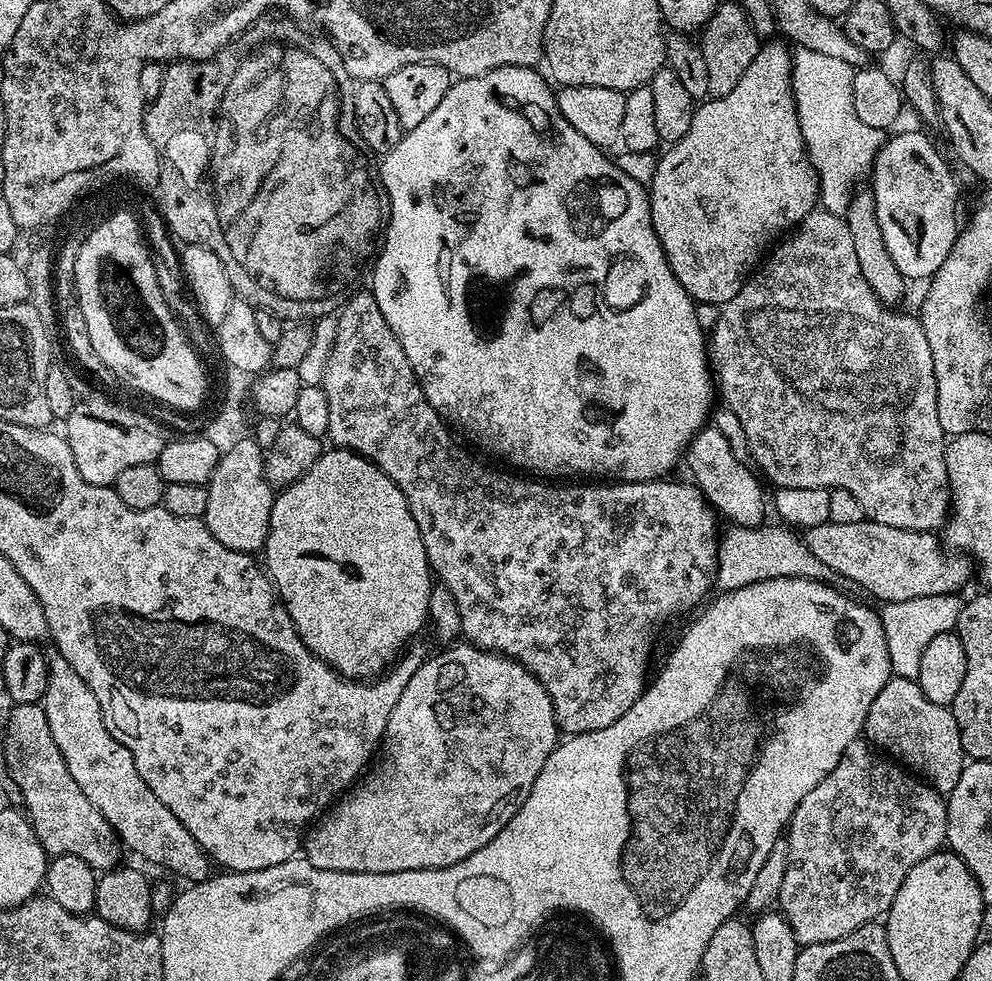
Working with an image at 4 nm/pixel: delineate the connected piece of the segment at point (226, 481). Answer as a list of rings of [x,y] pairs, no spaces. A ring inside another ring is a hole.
[[[240,438],[234,442],[234,446],[229,451],[220,454],[220,461],[216,464],[214,474],[208,479],[206,514],[202,517],[202,524],[208,529],[209,536],[213,536],[216,543],[229,552],[259,553],[268,537],[274,489],[269,486],[264,473],[264,454],[265,449],[260,448],[254,438],[248,438],[248,440]]]

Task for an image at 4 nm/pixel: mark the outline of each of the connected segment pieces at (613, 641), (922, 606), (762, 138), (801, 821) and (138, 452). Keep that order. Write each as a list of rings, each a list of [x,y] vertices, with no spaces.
[[[360,290],[349,295],[347,304],[339,309],[335,320],[336,337],[332,340],[328,361],[324,364],[324,380],[322,379],[326,403],[330,410],[327,439],[332,440],[331,443],[337,448],[349,448],[374,462],[392,479],[394,486],[402,490],[406,506],[410,506],[410,514],[414,514],[414,522],[418,522],[418,534],[422,534],[422,546],[426,546],[428,567],[432,569],[435,579],[444,583],[445,590],[452,595],[452,600],[456,603],[455,615],[460,616],[464,623],[463,639],[478,648],[495,650],[502,656],[511,656],[518,663],[528,665],[529,670],[536,674],[538,682],[542,682],[542,686],[552,696],[559,727],[569,728],[569,733],[605,728],[622,718],[622,714],[630,710],[630,706],[640,697],[640,679],[648,672],[648,639],[655,634],[656,624],[666,623],[671,616],[676,616],[679,612],[690,611],[714,588],[722,535],[722,528],[716,525],[716,509],[692,482],[671,484],[671,479],[661,478],[647,480],[645,484],[576,482],[573,483],[576,484],[573,488],[555,488],[552,485],[555,483],[552,482],[537,482],[535,479],[521,478],[507,471],[495,472],[494,469],[479,464],[466,449],[456,445],[449,425],[440,419],[440,415],[436,413],[434,406],[430,406],[420,389],[414,370],[406,358],[406,350],[402,350],[398,338],[394,338],[394,330],[386,326],[386,318],[382,318],[382,310],[378,310],[378,302],[372,297],[371,291]]]
[[[956,594],[923,596],[910,598],[910,602],[890,602],[879,609],[893,676],[901,676],[907,680],[916,679],[927,644],[933,638],[938,638],[938,634],[956,631],[956,623],[965,605],[965,601],[959,600],[960,598]]]
[[[761,43],[754,62],[750,62],[750,67],[746,70],[746,74],[742,74],[738,86],[734,86],[734,90],[730,90],[730,94],[725,96],[705,99],[693,111],[690,130],[686,130],[682,139],[671,145],[667,149],[668,153],[665,156],[661,155],[656,161],[656,173],[648,192],[654,234],[658,234],[658,242],[666,254],[666,262],[670,266],[674,278],[678,278],[678,282],[682,282],[682,286],[686,289],[688,295],[696,302],[721,306],[730,302],[730,298],[739,294],[742,286],[747,284],[749,276],[761,263],[762,255],[760,256],[760,252],[765,251],[764,253],[767,253],[770,245],[777,237],[795,229],[797,224],[802,223],[817,207],[820,198],[820,179],[816,176],[814,166],[808,157],[808,151],[802,138],[802,126],[798,126],[798,110],[796,109],[796,99],[792,93],[792,52],[787,43],[779,43]]]
[[[861,738],[850,742],[834,770],[802,798],[798,810],[794,810],[792,821],[787,826],[786,843],[788,846],[788,869],[786,878],[782,878],[782,890],[778,901],[779,911],[790,922],[790,930],[794,934],[797,945],[821,944],[822,942],[834,942],[838,938],[846,938],[846,934],[854,934],[862,926],[879,921],[881,917],[888,913],[902,882],[906,882],[906,874],[922,862],[930,854],[941,851],[945,847],[947,838],[947,806],[946,800],[941,793],[937,792],[930,784],[924,783],[917,778],[911,771],[905,770],[899,763],[885,758],[867,739]]]
[[[81,399],[76,403],[66,421],[66,446],[72,455],[72,464],[78,466],[80,479],[96,488],[106,488],[115,485],[118,474],[123,474],[128,467],[159,461],[166,443],[165,429],[151,416],[140,412],[123,408],[112,400]]]

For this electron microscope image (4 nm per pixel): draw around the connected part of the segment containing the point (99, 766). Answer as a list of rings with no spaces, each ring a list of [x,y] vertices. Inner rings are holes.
[[[59,654],[48,656],[48,685],[42,703],[50,722],[50,734],[54,734],[54,742],[58,742],[62,758],[66,758],[70,778],[74,778],[82,794],[98,806],[102,818],[110,822],[121,845],[157,863],[165,873],[181,876],[184,882],[208,879],[208,855],[198,842],[194,842],[194,838],[190,838],[186,826],[182,826],[182,822],[178,822],[178,818],[174,818],[174,814],[154,798],[154,790],[142,782],[142,774],[138,774],[130,750],[126,750],[126,746],[118,743],[114,734],[106,730],[102,706],[98,698],[94,698],[94,690],[74,674],[74,666]]]

